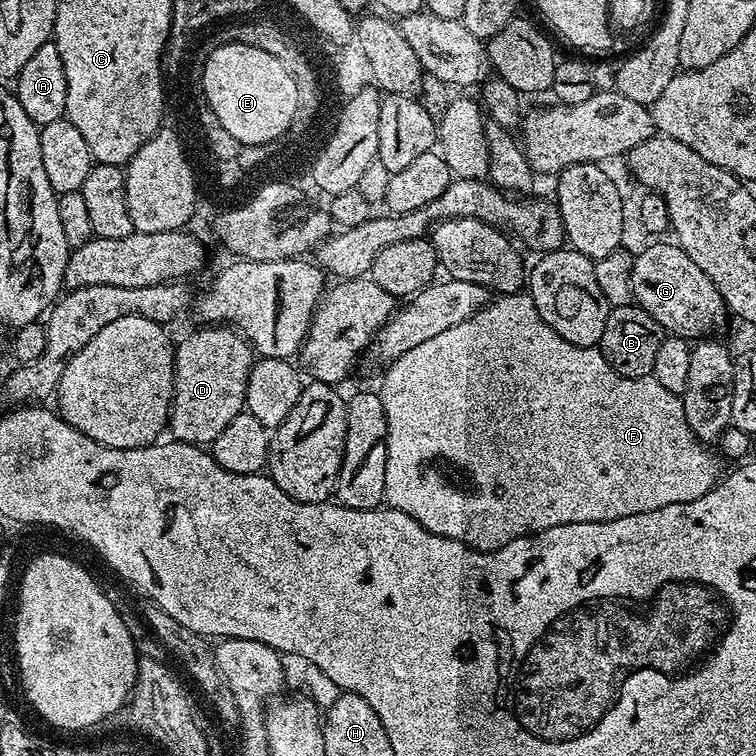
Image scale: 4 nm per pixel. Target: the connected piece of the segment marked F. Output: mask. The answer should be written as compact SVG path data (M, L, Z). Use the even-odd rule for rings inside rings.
M518 291L513 296L497 295L485 309L486 320L480 336L462 338L444 350L438 350L434 338L430 338L430 342L422 342L422 346L406 350L402 358L383 369L384 381L378 385L378 391L382 398L382 410L386 410L388 431L384 491L384 504L387 507L410 514L410 518L430 530L430 534L454 538L454 542L462 542L467 548L479 552L496 552L506 546L506 542L514 542L514 538L532 536L536 532L550 530L550 526L562 526L570 522L593 524L614 518L626 518L630 514L646 514L646 510L662 510L662 506L694 502L694 498L702 498L702 494L713 488L721 475L720 468L716 465L717 457L712 457L708 453L709 449L690 430L684 413L684 401L677 393L666 390L666 386L661 386L653 376L619 376L606 362L599 347L574 346L566 342L562 334L554 334L554 330L550 330L550 326L546 326L546 322L542 322L542 318L536 313L534 298L530 298L527 291ZM439 460L461 468L472 483L472 492L463 492L462 489L448 484L447 478L435 468Z

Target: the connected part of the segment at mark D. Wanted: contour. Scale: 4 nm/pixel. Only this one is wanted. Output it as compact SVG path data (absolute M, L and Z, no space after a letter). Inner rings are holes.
M200 326L197 332L192 332L181 344L174 348L176 369L174 382L176 389L172 392L172 408L168 412L167 431L171 439L180 440L184 444L199 444L210 446L234 422L239 412L245 411L246 386L248 375L254 363L254 349L235 328L231 326Z

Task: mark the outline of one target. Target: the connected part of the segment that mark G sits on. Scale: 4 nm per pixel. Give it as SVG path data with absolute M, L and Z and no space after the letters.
M652 242L649 248L644 248L639 253L635 253L632 261L632 294L635 303L658 322L665 333L673 336L680 336L689 342L699 341L701 338L708 338L713 335L715 328L720 328L724 324L726 309L722 294L718 294L718 286L702 274L702 269L690 259L690 254L686 254L675 242L660 244L664 242Z

